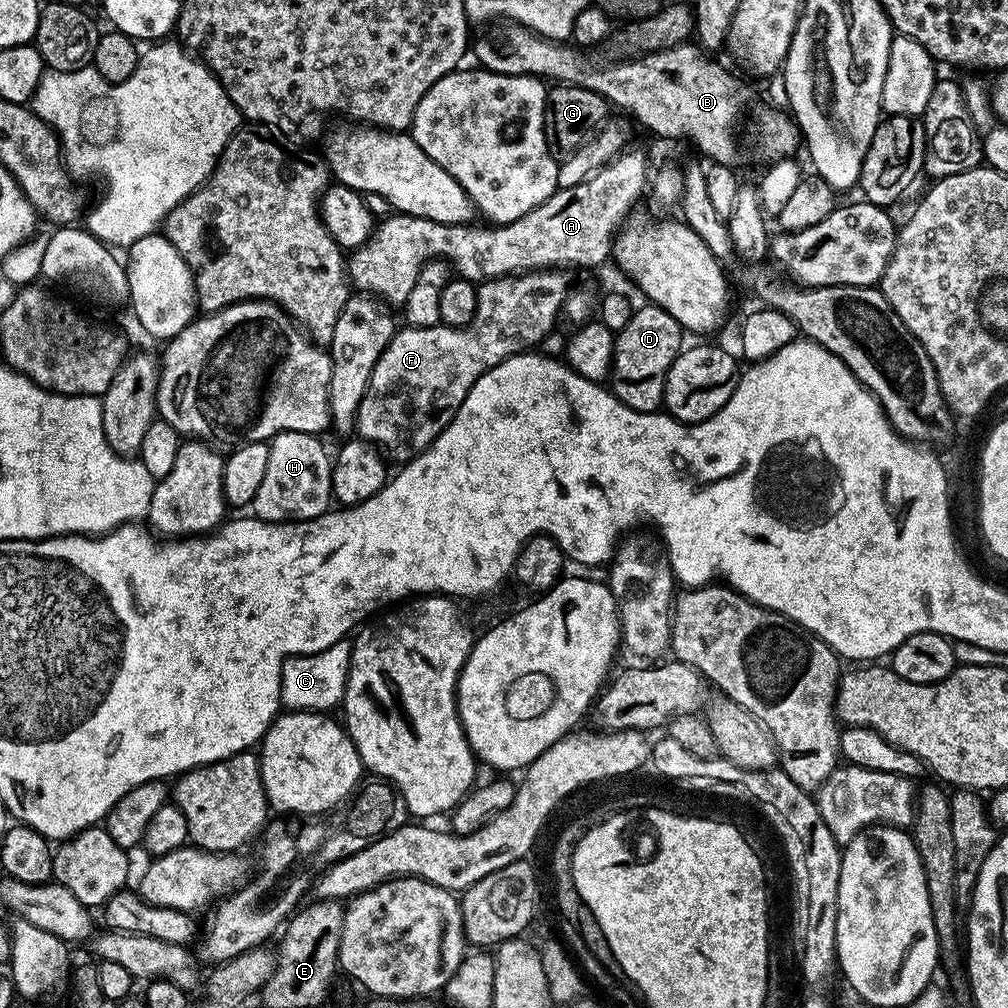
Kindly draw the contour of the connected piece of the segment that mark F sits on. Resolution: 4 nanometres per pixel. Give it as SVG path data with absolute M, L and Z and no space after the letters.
M541 270L486 280L476 290L478 310L463 328L449 328L441 323L429 328L401 327L378 358L366 394L362 394L355 427L359 439L375 446L389 461L407 462L429 448L437 434L452 421L458 406L462 406L466 394L470 394L470 386L474 386L482 374L529 346L536 346L555 326L556 316L558 320L570 291L564 276L567 275L560 270Z

